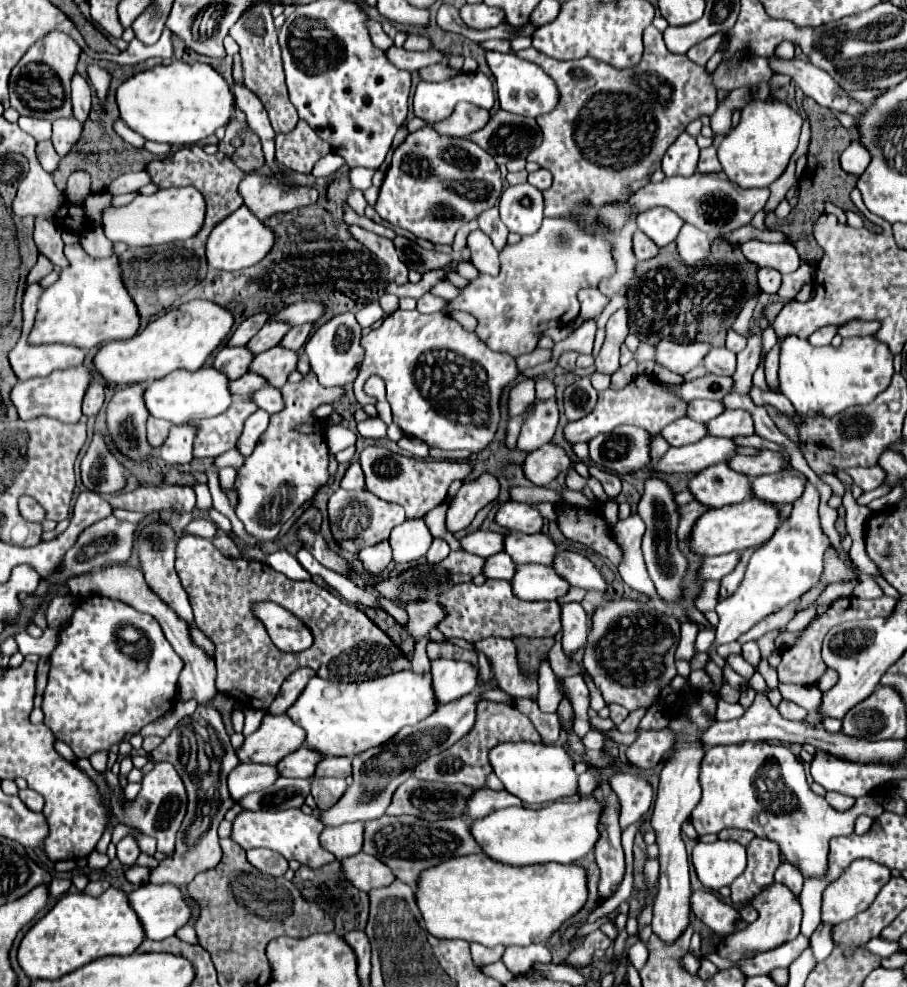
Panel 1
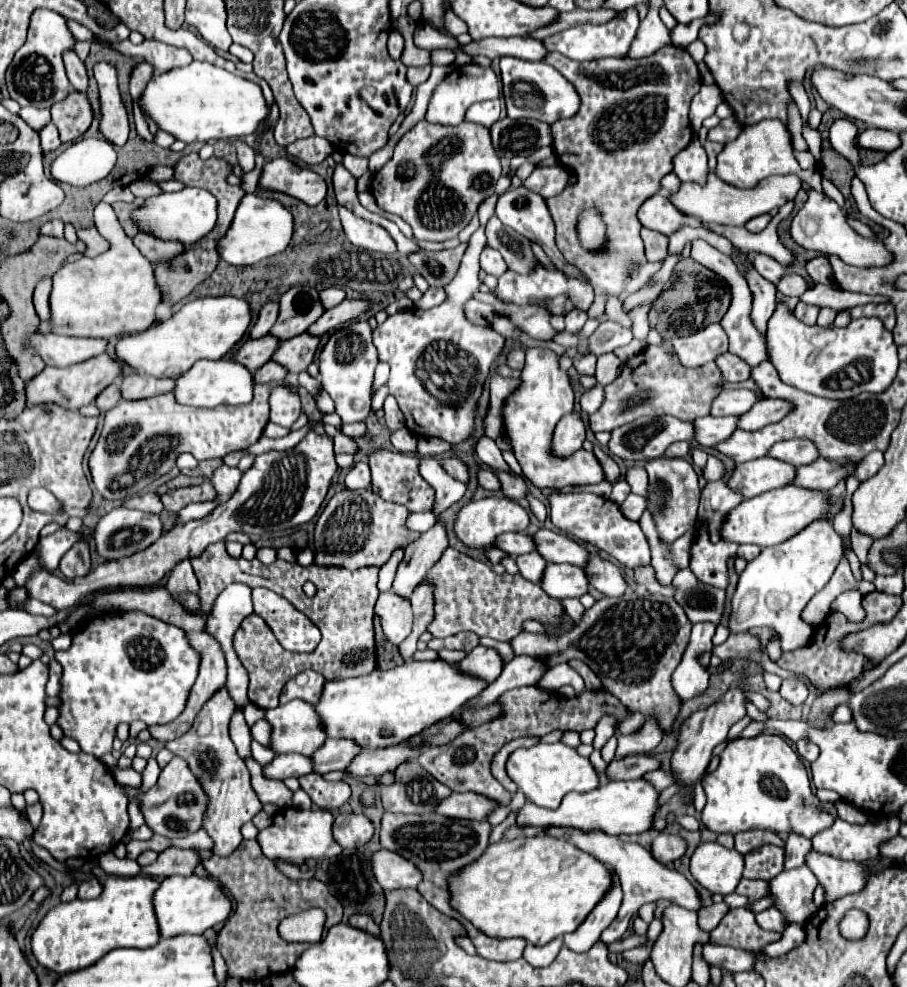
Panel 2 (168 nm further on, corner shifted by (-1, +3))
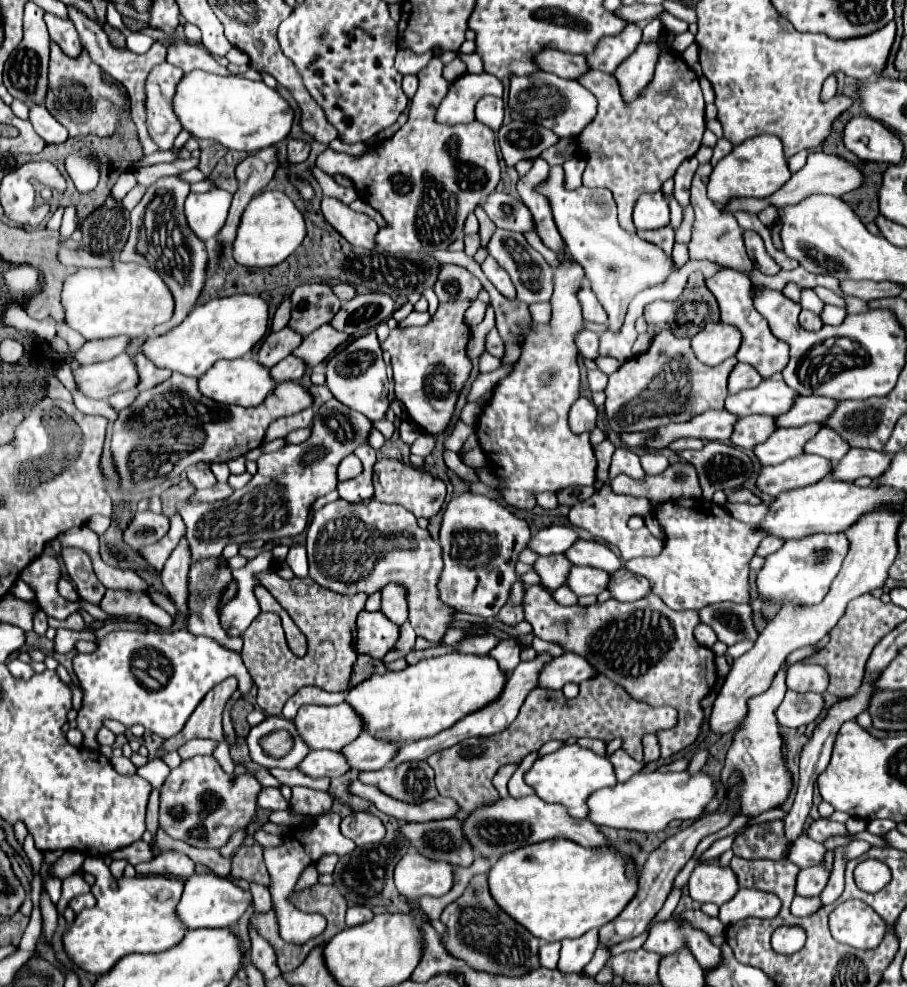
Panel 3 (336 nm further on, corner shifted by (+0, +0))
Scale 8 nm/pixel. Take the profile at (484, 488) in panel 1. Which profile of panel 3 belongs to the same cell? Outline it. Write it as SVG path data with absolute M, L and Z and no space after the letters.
M391 584L385 586L381 592L381 612L385 618L401 626L407 620L407 594L401 586Z

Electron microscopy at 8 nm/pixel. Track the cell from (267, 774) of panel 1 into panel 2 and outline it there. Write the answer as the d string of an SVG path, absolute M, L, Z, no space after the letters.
M288 753L288 755L276 755L268 765L262 767L262 775L266 779L278 779L284 781L288 777L300 777L312 771L310 757Z

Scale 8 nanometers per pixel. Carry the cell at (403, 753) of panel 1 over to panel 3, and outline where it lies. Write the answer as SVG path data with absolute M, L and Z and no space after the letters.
M567 652L563 656L553 658L541 672L539 676L539 686L541 688L551 688L551 690L561 690L567 682L581 684L587 678L593 678L597 670L579 654Z

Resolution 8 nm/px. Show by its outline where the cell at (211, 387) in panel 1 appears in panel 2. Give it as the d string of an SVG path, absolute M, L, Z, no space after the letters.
M202 359L196 365L192 365L188 371L184 371L184 375L178 375L172 393L174 393L176 403L184 403L192 407L240 405L252 399L252 385L254 385L252 375L244 365L232 359L218 359L218 361Z

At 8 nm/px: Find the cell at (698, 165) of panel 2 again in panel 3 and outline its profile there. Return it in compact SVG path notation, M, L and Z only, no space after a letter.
M701 164L691 186L691 204L695 208L695 224L693 224L693 236L689 242L689 254L693 260L711 260L711 262L717 262L717 264L723 264L723 266L729 266L747 274L753 268L753 264L743 246L743 232L733 216L723 216L717 210L717 206L707 198L705 184L703 184L703 176L707 174L711 174L711 166Z

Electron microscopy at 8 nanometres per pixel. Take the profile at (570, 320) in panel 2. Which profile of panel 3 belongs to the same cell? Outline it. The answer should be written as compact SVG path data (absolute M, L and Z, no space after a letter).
M583 330L581 334L577 334L577 348L579 352L587 358L587 360L597 360L599 354L599 336L595 332Z

